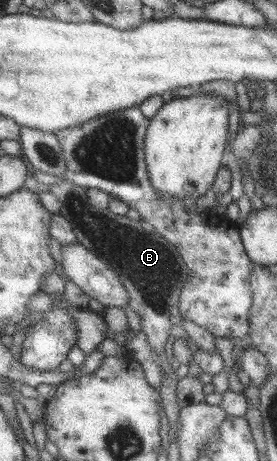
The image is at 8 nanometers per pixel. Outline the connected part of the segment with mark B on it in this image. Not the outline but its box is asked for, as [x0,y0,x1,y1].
[50,177,189,439]

